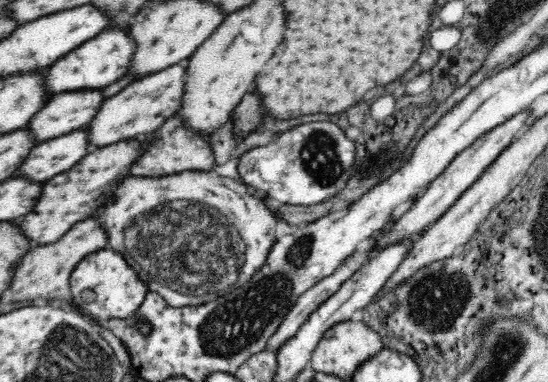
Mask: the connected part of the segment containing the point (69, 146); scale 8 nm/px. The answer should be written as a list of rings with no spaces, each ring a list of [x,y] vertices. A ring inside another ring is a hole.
[[[87,129],[74,130],[64,136],[38,143],[20,164],[18,174],[32,182],[50,180],[54,174],[72,168],[91,149]]]

